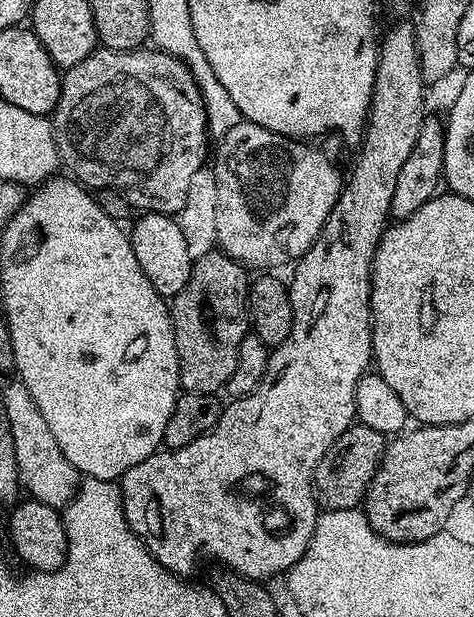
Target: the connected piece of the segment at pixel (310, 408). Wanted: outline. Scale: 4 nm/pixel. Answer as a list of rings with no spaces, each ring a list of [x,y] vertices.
[[[413,21],[410,22],[398,22],[395,24],[394,27],[391,28],[390,31],[383,33],[380,38],[380,49],[378,51],[378,67],[376,68],[376,80],[374,81],[374,91],[372,92],[372,96],[370,97],[370,113],[366,115],[366,125],[364,127],[364,133],[361,135],[360,138],[360,145],[357,147],[358,150],[358,159],[354,162],[354,171],[351,174],[348,174],[348,177],[345,179],[342,194],[336,200],[336,204],[332,208],[332,212],[328,216],[328,220],[324,224],[324,228],[320,232],[320,236],[316,236],[316,240],[312,244],[312,248],[308,248],[308,252],[304,252],[302,257],[298,259],[296,265],[293,267],[294,275],[291,278],[288,278],[288,289],[290,292],[290,299],[292,300],[292,316],[294,319],[292,320],[292,332],[288,332],[288,336],[286,339],[283,340],[278,346],[273,347],[270,350],[270,359],[268,360],[268,364],[266,365],[266,371],[264,372],[264,376],[260,380],[260,384],[257,386],[255,390],[253,390],[248,396],[244,396],[243,398],[236,398],[230,401],[227,401],[222,408],[222,415],[220,416],[220,420],[216,420],[216,424],[210,429],[208,433],[204,436],[200,436],[196,440],[192,440],[192,444],[188,444],[184,448],[176,448],[175,450],[168,450],[165,448],[159,449],[157,452],[153,454],[149,454],[147,458],[144,460],[140,460],[140,464],[132,464],[132,468],[128,468],[128,472],[124,472],[120,479],[120,485],[122,490],[122,498],[123,498],[123,510],[124,516],[127,518],[128,525],[131,526],[132,532],[136,534],[136,536],[142,541],[148,550],[148,552],[152,555],[153,558],[157,560],[165,568],[166,570],[171,570],[173,574],[179,576],[187,576],[186,574],[190,574],[193,572],[194,569],[197,568],[198,562],[202,562],[205,558],[211,558],[212,561],[218,562],[214,564],[221,564],[227,570],[233,570],[234,573],[239,574],[240,576],[244,576],[245,578],[252,578],[255,580],[267,580],[266,578],[274,578],[279,574],[279,576],[285,575],[291,568],[294,567],[296,564],[296,560],[300,560],[300,556],[304,556],[304,552],[308,548],[308,544],[312,540],[312,532],[316,528],[316,524],[318,523],[318,515],[320,513],[320,507],[316,499],[314,499],[314,469],[316,468],[316,464],[320,464],[320,460],[330,449],[332,448],[332,444],[336,439],[338,439],[345,430],[355,425],[356,422],[356,415],[354,413],[354,401],[356,400],[356,384],[362,378],[363,374],[367,373],[371,369],[372,366],[372,359],[374,356],[374,345],[372,344],[372,332],[370,331],[370,270],[374,266],[374,253],[376,252],[376,248],[380,244],[380,240],[382,239],[382,233],[386,230],[388,223],[391,221],[391,212],[390,209],[392,208],[392,198],[395,195],[396,189],[396,180],[399,179],[400,168],[403,167],[405,163],[407,163],[408,156],[411,155],[412,148],[415,147],[416,143],[416,136],[420,133],[420,128],[422,121],[424,119],[424,105],[423,105],[423,95],[426,93],[427,83],[424,81],[422,76],[422,69],[420,68],[420,60],[418,59],[418,32]]]

